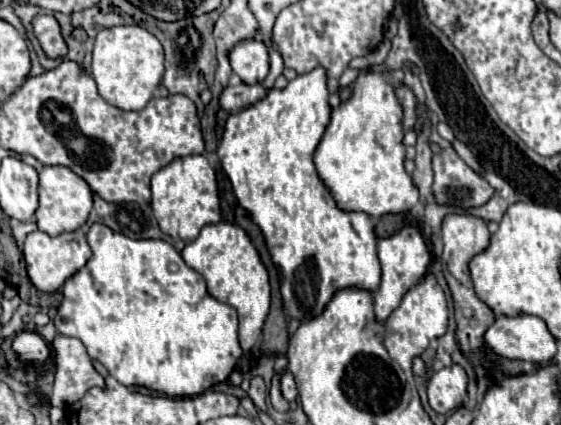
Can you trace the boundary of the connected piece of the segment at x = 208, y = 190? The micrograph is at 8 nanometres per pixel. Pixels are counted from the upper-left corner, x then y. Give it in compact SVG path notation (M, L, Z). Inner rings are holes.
M183 156L161 168L151 178L152 208L159 228L171 238L191 242L199 236L203 226L217 224L221 220L221 206L216 173L205 156Z

